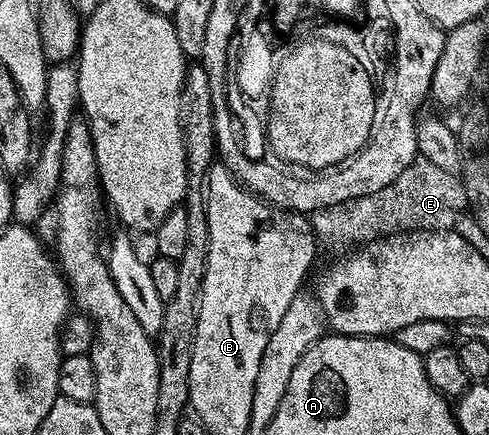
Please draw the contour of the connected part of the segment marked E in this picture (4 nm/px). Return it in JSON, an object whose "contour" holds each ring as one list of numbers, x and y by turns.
{"contour":[[416,157,409,165,409,169,405,169,405,173,397,177,397,181,385,185,385,189,369,193,365,197,329,205,325,209,317,209,311,212,309,218,311,232,322,246,324,243,327,247,339,247,342,243,363,245,384,235,400,235,402,231,450,231,467,210,466,190,463,188,462,178,454,171,446,171,422,157]]}

